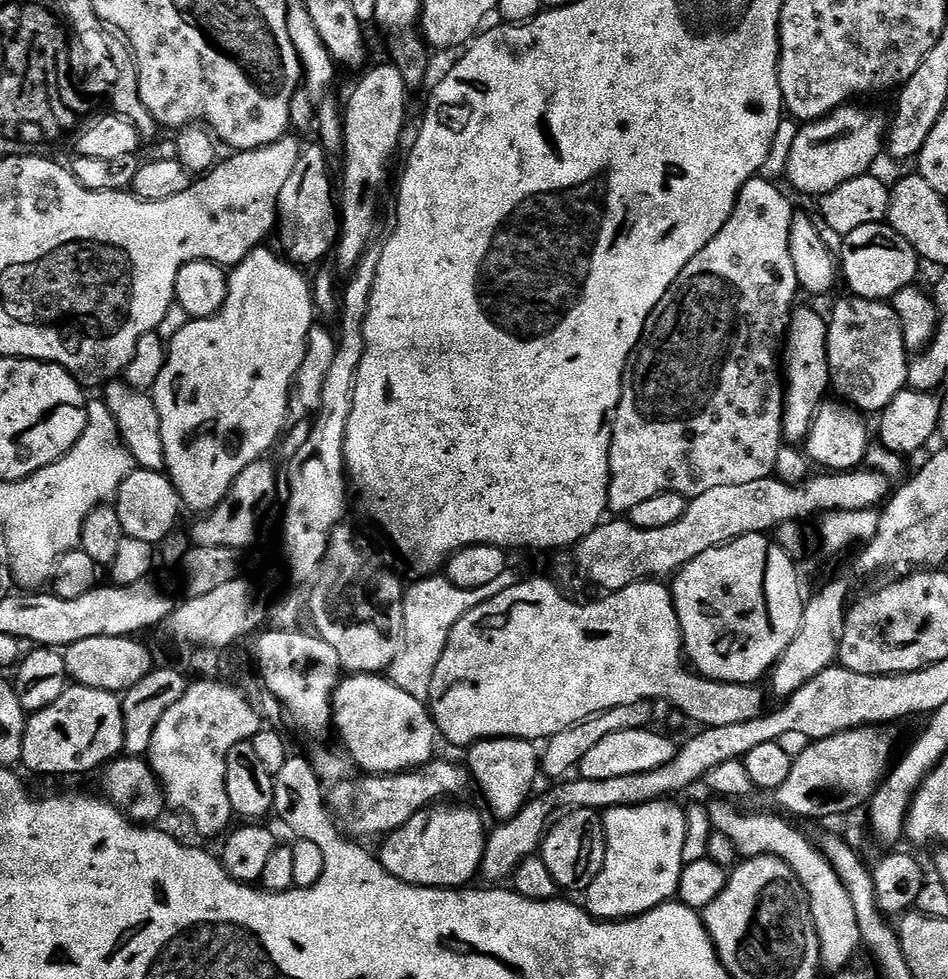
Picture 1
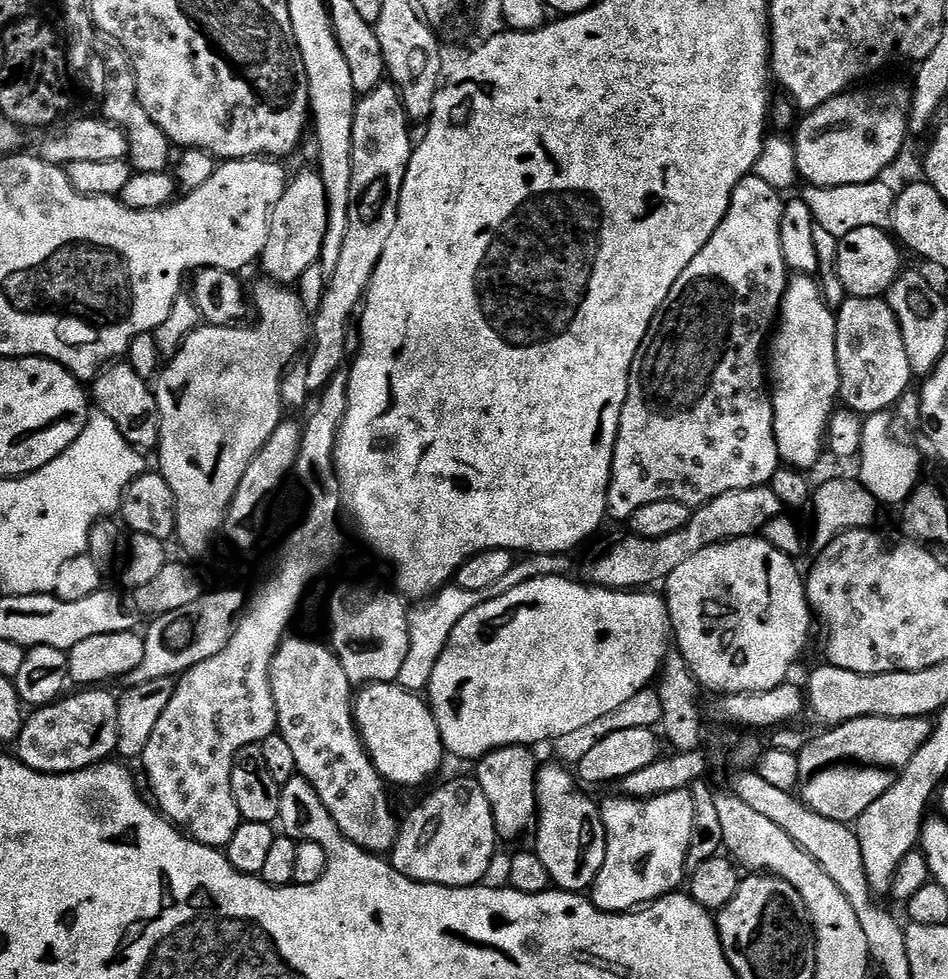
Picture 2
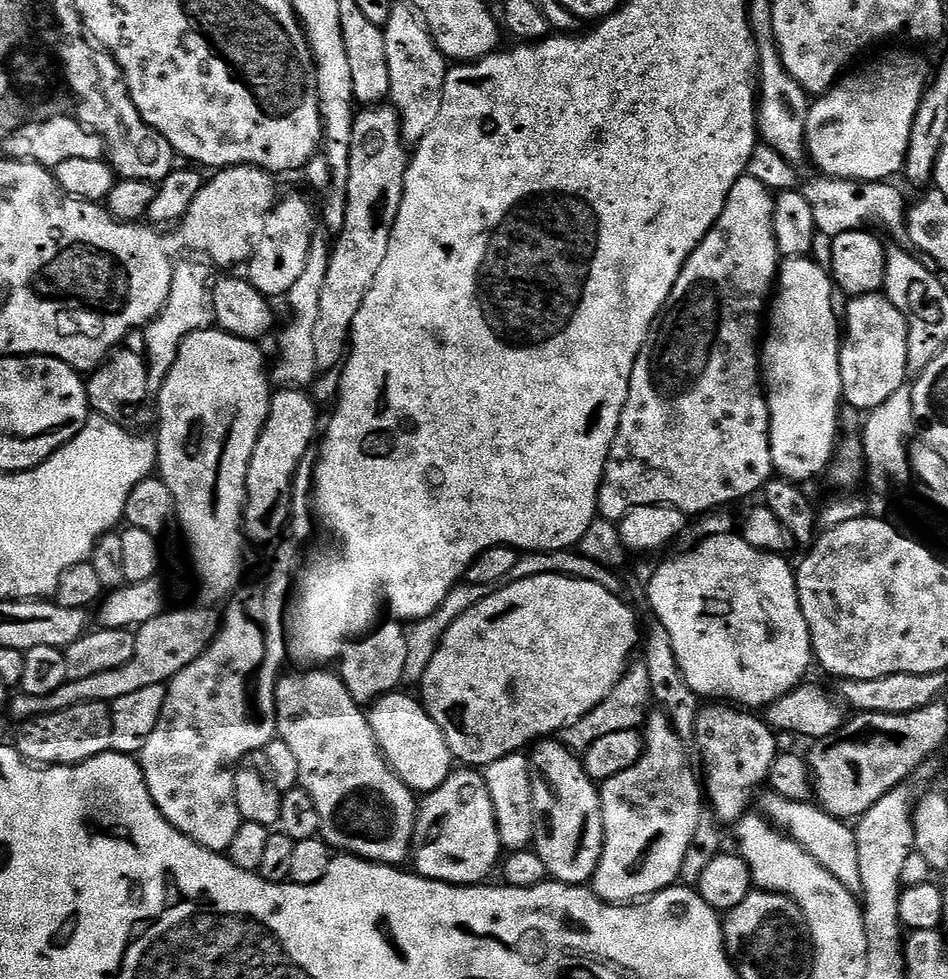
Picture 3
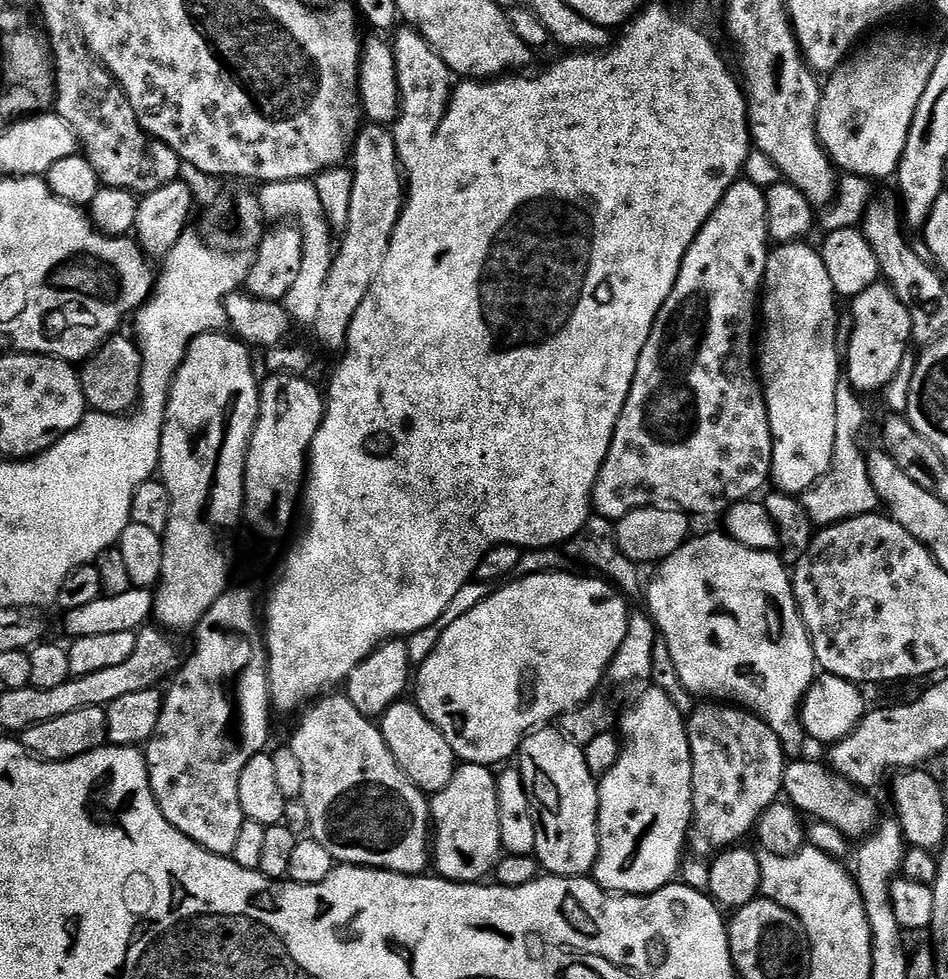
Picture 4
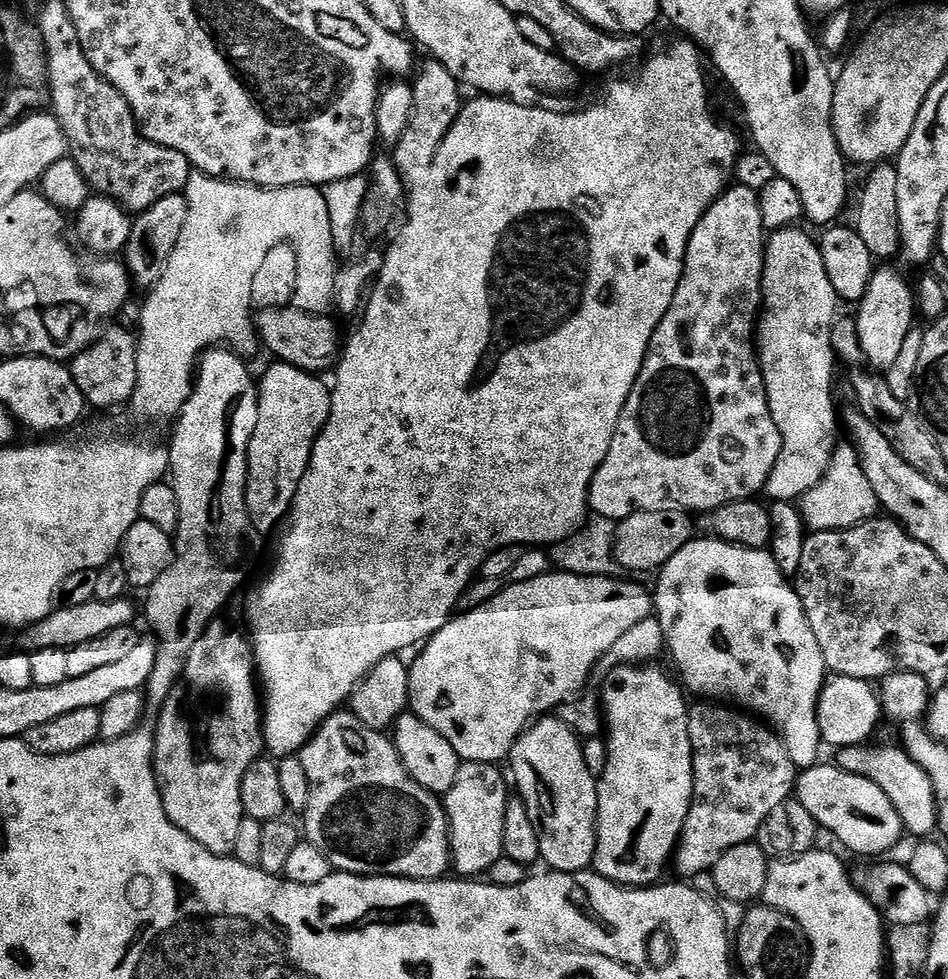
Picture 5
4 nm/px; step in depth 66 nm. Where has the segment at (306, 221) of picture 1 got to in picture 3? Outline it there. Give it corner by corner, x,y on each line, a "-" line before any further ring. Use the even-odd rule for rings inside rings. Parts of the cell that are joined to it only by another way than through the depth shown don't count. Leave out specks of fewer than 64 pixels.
288,196
273,207
266,218
266,230
246,262
246,278
262,295
269,298
287,297
291,288
307,266
308,255
312,249
312,212
296,196

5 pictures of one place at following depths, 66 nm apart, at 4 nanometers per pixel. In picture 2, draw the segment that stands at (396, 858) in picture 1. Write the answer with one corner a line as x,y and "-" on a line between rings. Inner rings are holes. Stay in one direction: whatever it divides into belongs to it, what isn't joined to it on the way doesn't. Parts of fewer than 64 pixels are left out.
471,775
460,776
434,789
408,817
403,817
390,863
398,874
420,884
470,888
479,885
491,870
496,844
494,814
486,794
482,794
482,786

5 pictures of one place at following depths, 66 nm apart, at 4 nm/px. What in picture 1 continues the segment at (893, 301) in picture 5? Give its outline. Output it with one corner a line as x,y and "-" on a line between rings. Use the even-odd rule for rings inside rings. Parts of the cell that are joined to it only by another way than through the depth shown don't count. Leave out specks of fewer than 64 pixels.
851,294
845,297
845,300
840,300
833,306
832,316
830,315
828,320
828,365
832,375
830,384
841,401
847,402
864,414
880,414
908,384
910,353
904,345
902,326
891,303
867,300

